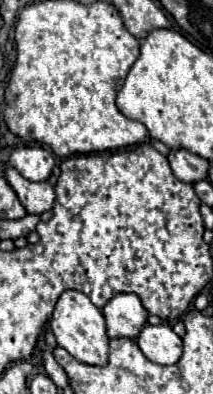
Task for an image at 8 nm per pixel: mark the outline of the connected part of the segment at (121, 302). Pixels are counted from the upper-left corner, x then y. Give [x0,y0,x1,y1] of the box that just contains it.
[103,294,149,340]

